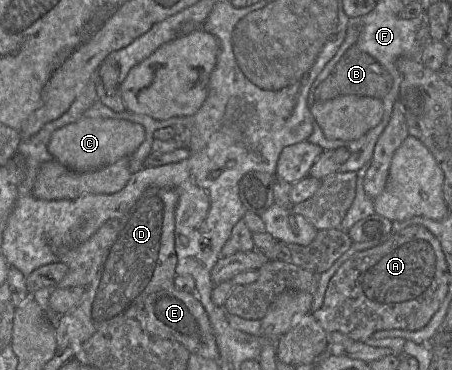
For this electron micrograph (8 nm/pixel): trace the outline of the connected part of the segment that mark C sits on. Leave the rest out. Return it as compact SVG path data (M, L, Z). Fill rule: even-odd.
M80 117L77 121L55 130L48 143L49 153L76 172L87 172L113 164L131 155L144 142L145 128L122 119Z

